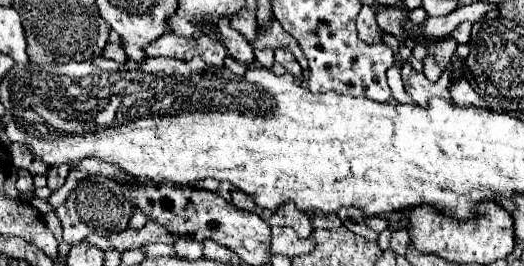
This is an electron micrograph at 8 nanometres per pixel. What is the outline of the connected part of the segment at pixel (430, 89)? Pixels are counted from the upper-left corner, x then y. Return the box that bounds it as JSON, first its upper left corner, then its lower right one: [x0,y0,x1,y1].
[401,62,451,106]

